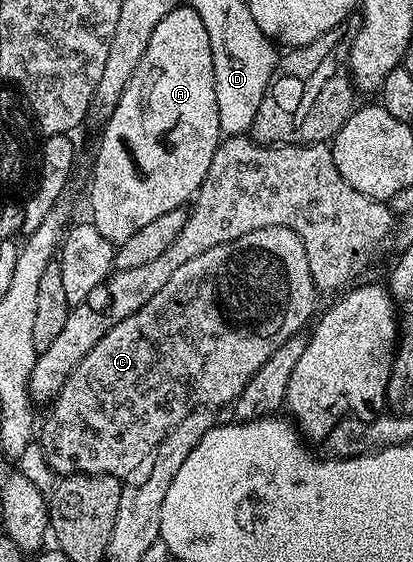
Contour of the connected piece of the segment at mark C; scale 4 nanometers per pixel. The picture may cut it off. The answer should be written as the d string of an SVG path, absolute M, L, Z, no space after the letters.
M282 226L259 228L230 242L219 244L215 248L207 248L207 252L199 252L199 256L191 256L187 264L179 264L179 268L175 268L171 280L167 280L167 284L163 284L163 288L159 288L159 292L155 292L155 296L151 296L151 300L147 300L147 304L143 304L139 312L127 316L127 320L119 320L119 324L115 324L115 328L111 328L111 332L107 332L103 340L99 340L99 344L95 344L95 348L91 348L91 352L87 352L87 356L83 356L83 360L69 373L63 388L48 407L50 410L45 423L42 426L40 423L39 426L39 445L45 453L46 464L57 476L109 474L112 478L124 480L131 472L141 470L149 461L153 449L183 420L187 420L187 416L202 408L225 405L228 407L236 402L245 385L251 380L251 376L255 376L255 372L263 368L263 364L275 353L279 344L304 331L301 329L304 328L305 321L309 317L310 319L314 317L313 305L316 304L317 297L319 291L313 284L311 264L307 264L307 248L303 240L299 240L299 236L291 232L291 228Z

